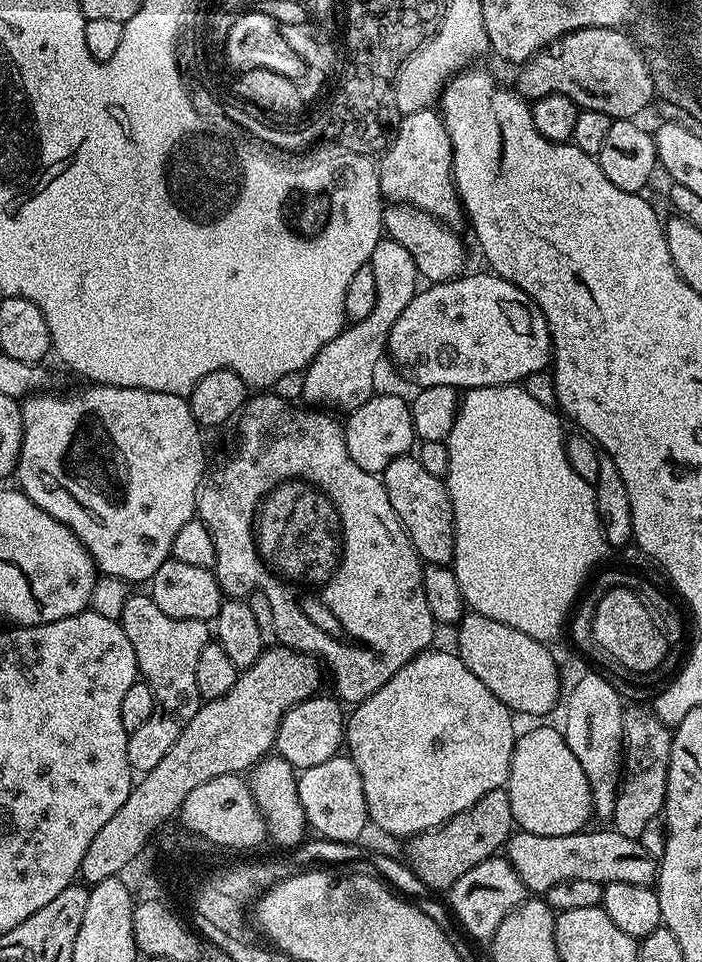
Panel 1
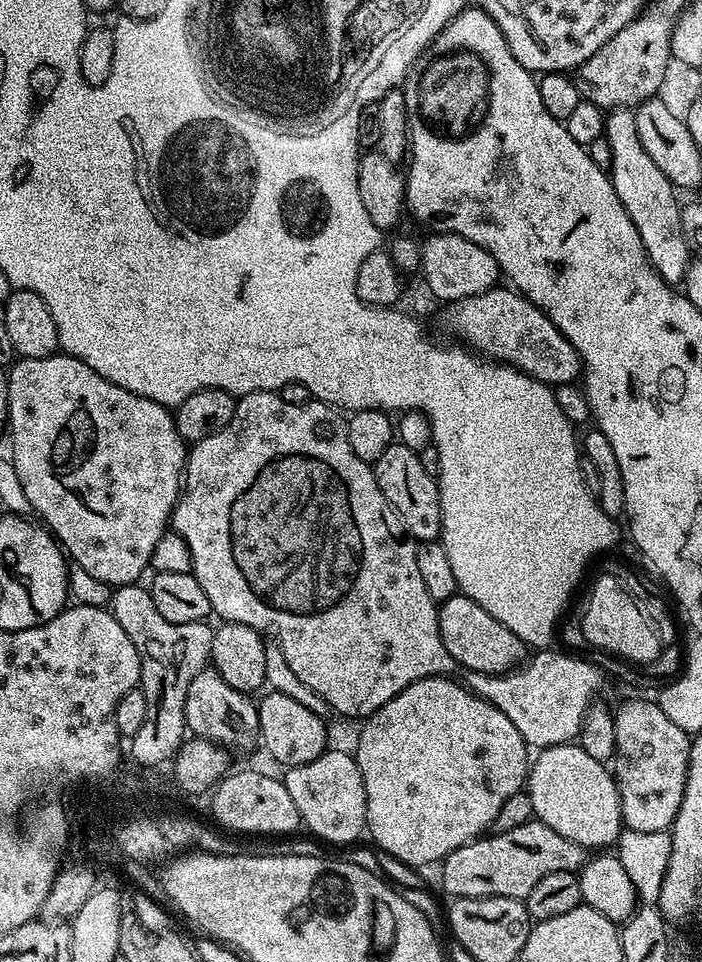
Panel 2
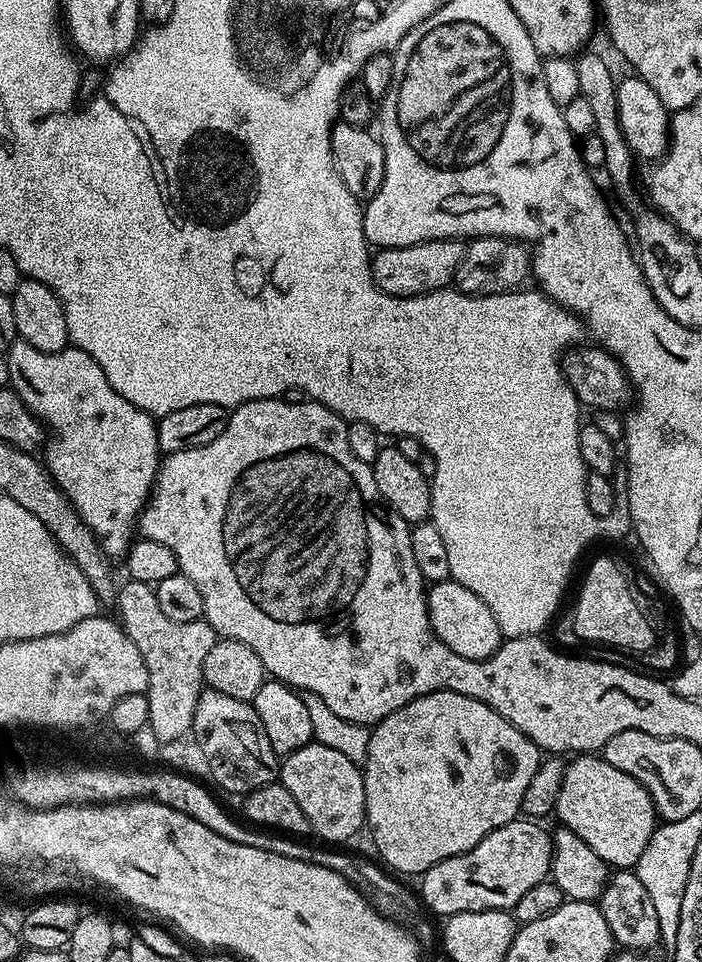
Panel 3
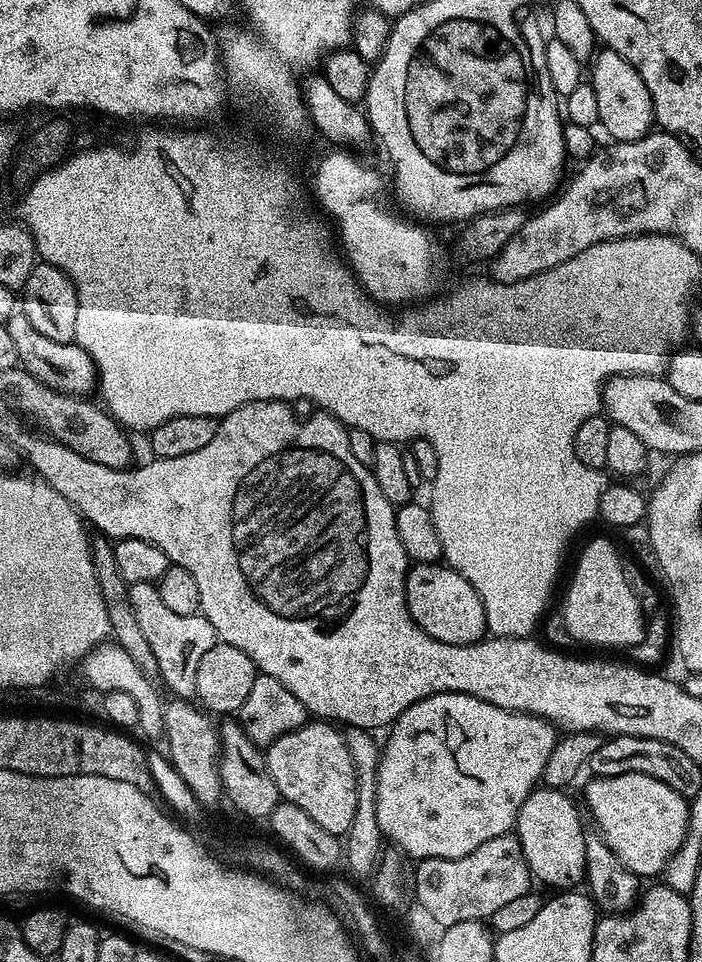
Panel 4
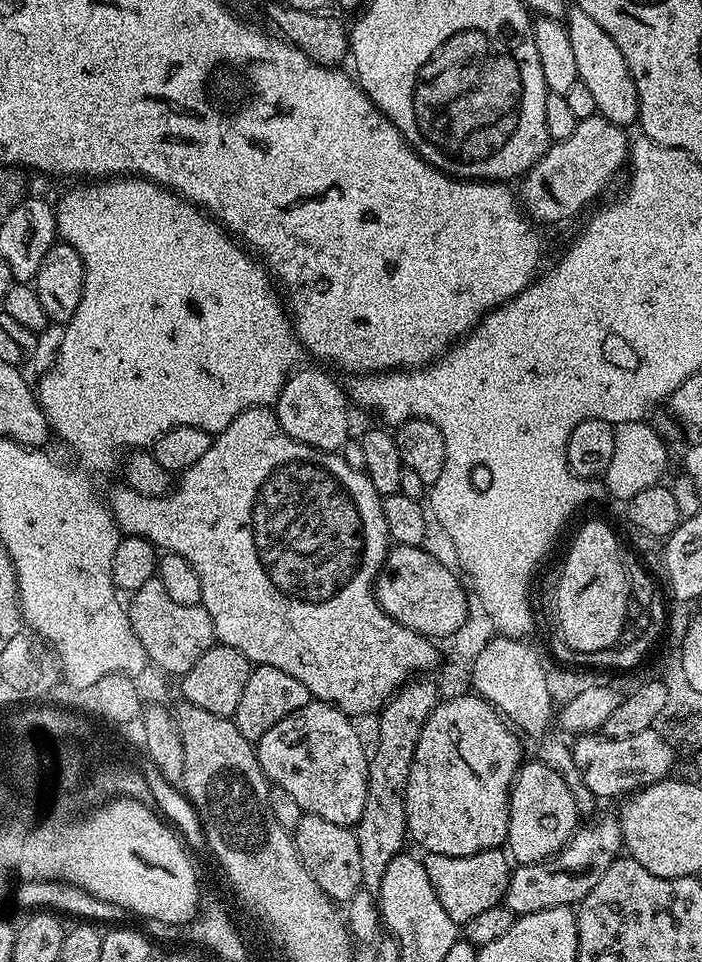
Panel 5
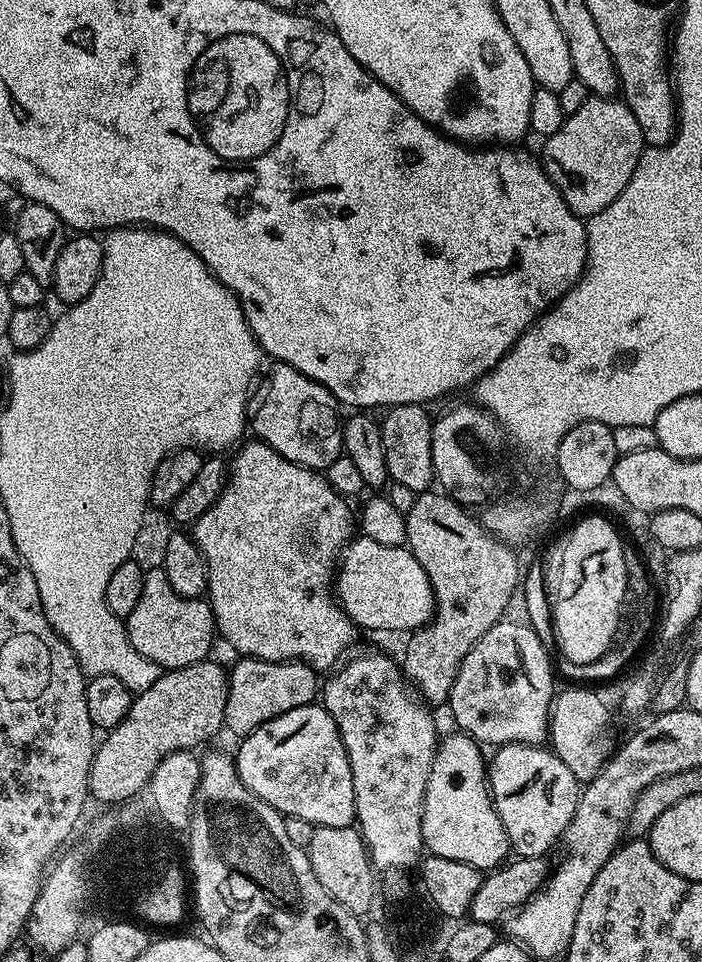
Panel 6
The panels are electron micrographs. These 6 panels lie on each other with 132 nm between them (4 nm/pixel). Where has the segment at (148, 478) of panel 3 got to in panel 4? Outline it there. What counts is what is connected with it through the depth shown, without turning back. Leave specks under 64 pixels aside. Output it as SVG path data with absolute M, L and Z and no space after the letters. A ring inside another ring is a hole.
M17 310L8 320L7 326L14 346L18 346L20 364L31 376L38 378L38 382L71 396L87 397L88 391L91 388L93 391L97 387L96 364L90 358L88 351L81 348L79 344L75 342L70 344L54 342L54 338L40 334L23 310Z

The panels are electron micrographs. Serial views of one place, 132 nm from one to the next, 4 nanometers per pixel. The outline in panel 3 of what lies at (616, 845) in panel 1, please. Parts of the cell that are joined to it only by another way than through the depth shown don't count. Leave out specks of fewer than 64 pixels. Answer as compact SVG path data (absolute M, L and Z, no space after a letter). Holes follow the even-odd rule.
M531 818L511 820L506 826L498 826L498 830L486 834L478 846L430 866L430 870L422 873L418 880L418 895L425 909L429 913L437 912L440 918L453 916L455 912L477 912L491 908L511 910L518 898L538 886L538 882L549 879L552 871L552 838L549 829L544 829L544 826Z

